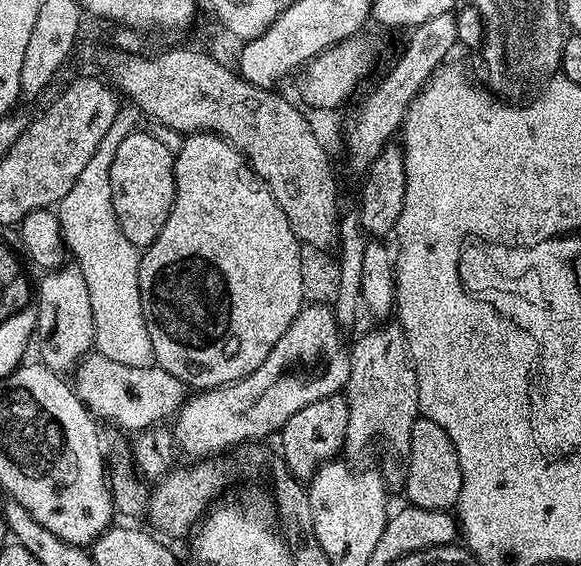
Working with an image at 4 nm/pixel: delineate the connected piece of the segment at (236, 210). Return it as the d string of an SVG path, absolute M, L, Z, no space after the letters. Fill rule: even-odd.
M194 132L185 136L183 146L173 158L175 170L175 202L171 206L171 214L167 222L163 222L163 230L159 230L159 238L149 248L141 252L141 265L139 266L139 290L143 302L143 318L147 322L147 334L151 334L151 346L156 367L167 370L167 374L175 374L193 390L207 388L222 388L224 384L234 384L236 380L247 378L251 370L259 370L260 364L271 354L271 346L287 334L287 326L295 322L301 309L307 303L307 285L303 282L300 269L299 250L301 241L291 230L287 222L287 214L279 207L279 202L267 190L264 182L257 177L245 155L235 146L231 146L222 136L216 136L213 132Z

